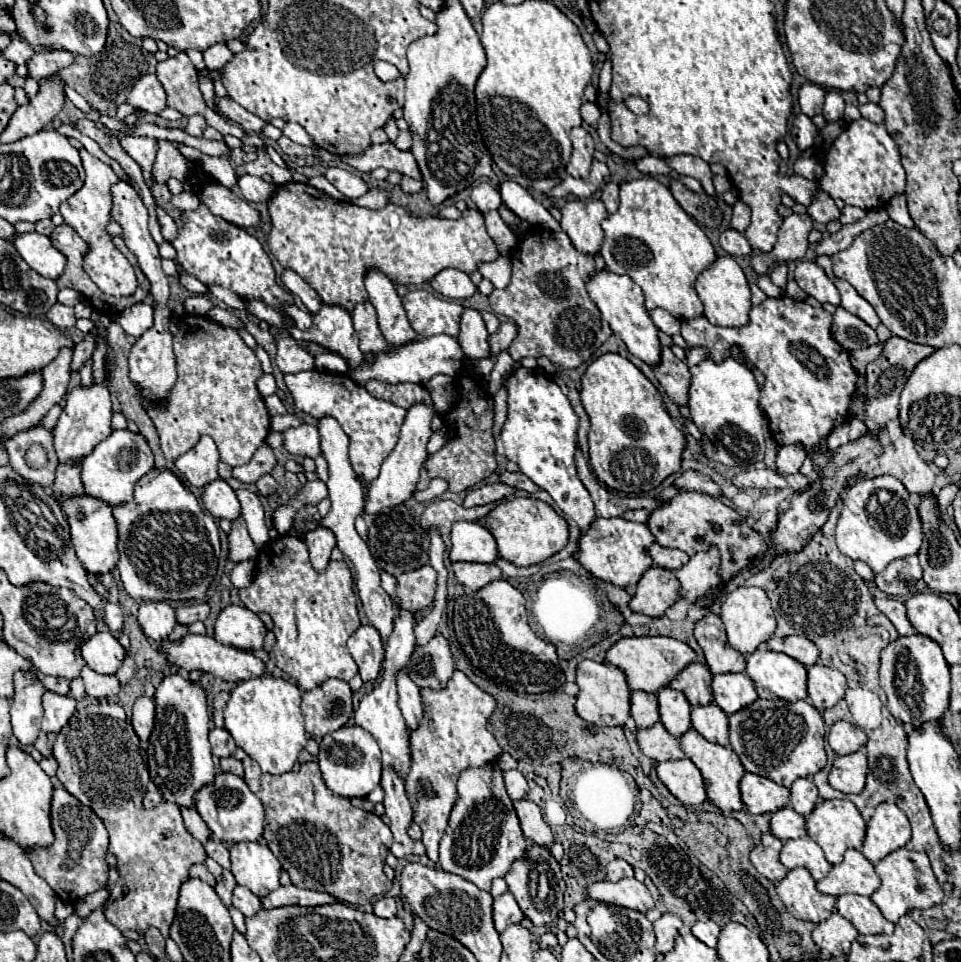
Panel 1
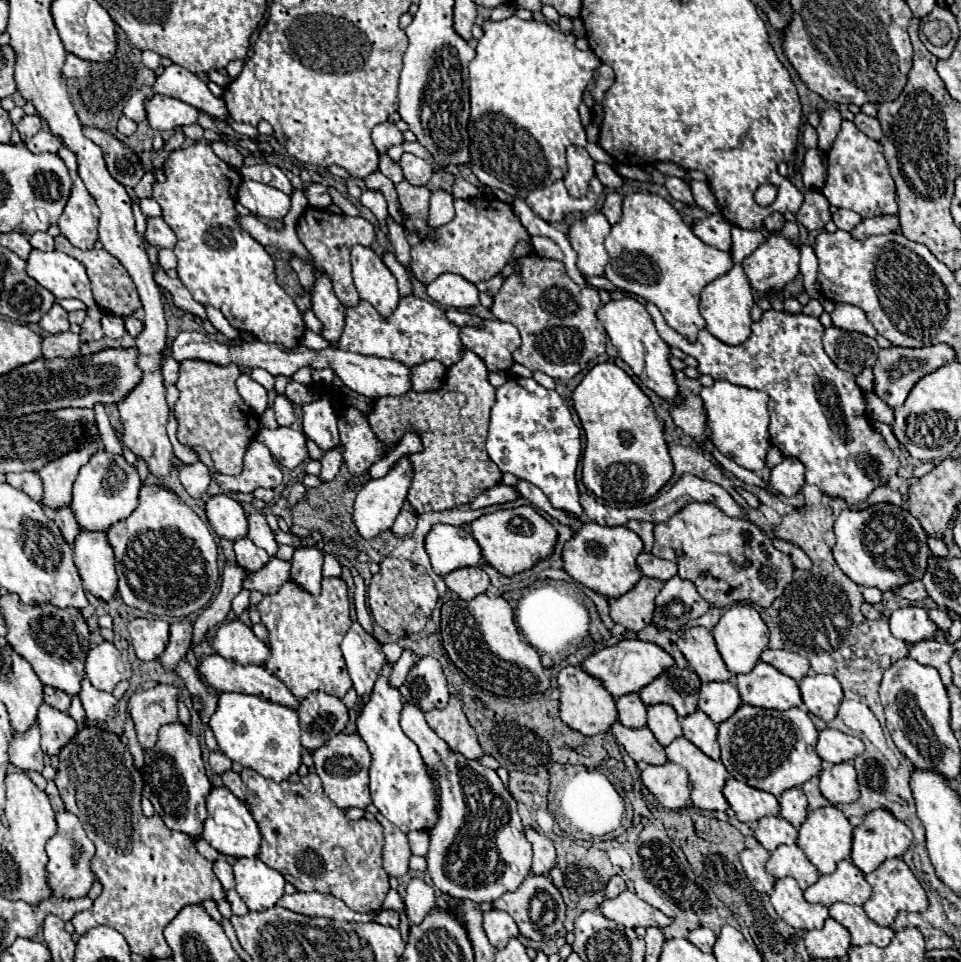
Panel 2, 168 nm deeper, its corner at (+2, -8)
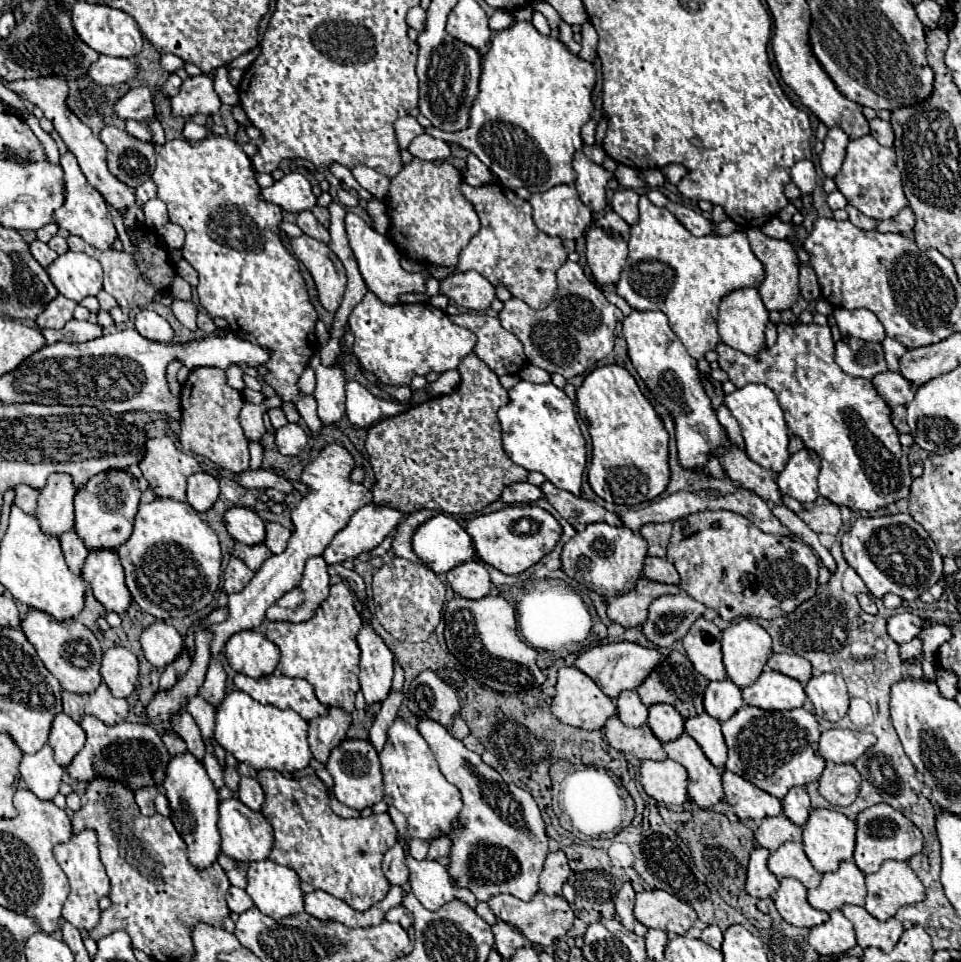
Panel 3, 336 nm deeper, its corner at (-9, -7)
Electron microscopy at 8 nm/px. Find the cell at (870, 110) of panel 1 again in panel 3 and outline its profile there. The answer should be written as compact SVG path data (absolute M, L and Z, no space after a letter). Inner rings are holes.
M873 119L871 121L871 135L885 147L893 147L893 127L889 121L883 119Z

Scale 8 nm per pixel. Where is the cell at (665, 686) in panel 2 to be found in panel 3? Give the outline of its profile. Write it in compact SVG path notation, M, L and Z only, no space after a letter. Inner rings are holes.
M671 651L671 653L645 677L645 681L643 681L635 691L637 691L639 699L641 699L647 707L657 705L657 703L667 703L667 705L673 705L673 707L681 713L681 717L687 719L687 717L695 717L695 715L703 713L703 693L705 693L705 687L707 687L707 685L709 685L709 681L693 669L691 661L689 661L683 653Z

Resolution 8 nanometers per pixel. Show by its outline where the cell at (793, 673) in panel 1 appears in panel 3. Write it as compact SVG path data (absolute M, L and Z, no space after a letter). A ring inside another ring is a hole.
M765 669L753 685L743 689L743 701L765 711L783 711L803 707L807 695L797 679Z

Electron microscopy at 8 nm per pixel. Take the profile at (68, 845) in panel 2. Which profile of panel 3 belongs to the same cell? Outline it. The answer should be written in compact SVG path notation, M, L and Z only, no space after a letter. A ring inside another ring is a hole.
M85 829L81 831L79 835L73 835L69 843L61 843L61 845L55 845L53 849L53 855L59 863L59 867L63 869L63 873L67 875L69 883L71 883L71 893L63 905L63 919L73 923L77 929L87 929L91 931L97 923L99 923L99 899L109 895L109 877L103 869L103 863L99 859L99 849L97 849L97 835L95 831L91 829Z

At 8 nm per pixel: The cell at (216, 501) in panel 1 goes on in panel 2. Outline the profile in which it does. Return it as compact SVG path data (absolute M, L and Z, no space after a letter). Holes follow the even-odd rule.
M216 494L206 500L206 516L214 532L232 542L244 538L248 532L248 522L242 506L226 494Z

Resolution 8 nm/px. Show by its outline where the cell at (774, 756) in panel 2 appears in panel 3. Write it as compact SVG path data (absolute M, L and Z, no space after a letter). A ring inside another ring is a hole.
M743 705L733 717L721 723L729 759L725 769L747 779L761 791L783 799L791 787L805 787L817 781L825 769L825 759L817 751L819 723L813 713L805 709L791 711L763 711L759 707Z

